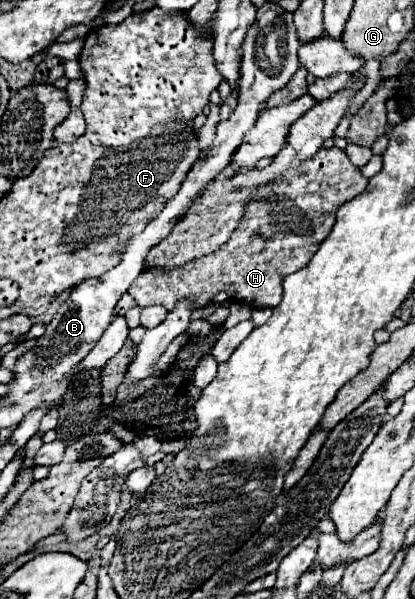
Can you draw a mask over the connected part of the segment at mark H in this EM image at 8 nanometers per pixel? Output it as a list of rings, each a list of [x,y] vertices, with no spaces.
[[[336,146],[320,148],[314,158],[304,162],[300,174],[272,182],[268,196],[246,204],[238,228],[224,246],[178,270],[146,270],[128,292],[140,306],[160,304],[166,310],[186,296],[196,296],[194,308],[200,308],[218,292],[228,292],[230,300],[246,302],[252,308],[274,308],[282,300],[284,276],[310,262],[320,242],[332,230],[338,204],[352,200],[366,184],[368,178],[348,160],[344,150]]]

